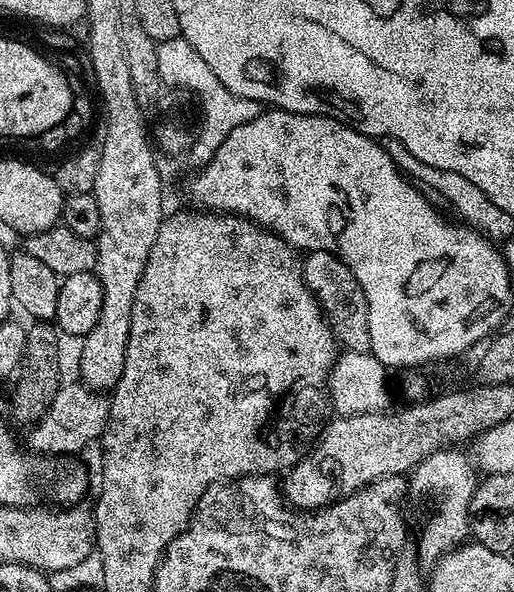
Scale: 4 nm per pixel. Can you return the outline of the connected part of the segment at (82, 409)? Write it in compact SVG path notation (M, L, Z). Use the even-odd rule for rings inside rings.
M81 382L64 383L54 394L41 419L30 427L29 444L32 451L45 456L77 454L89 442L93 443L105 433L109 420L109 401L98 391L90 390Z

